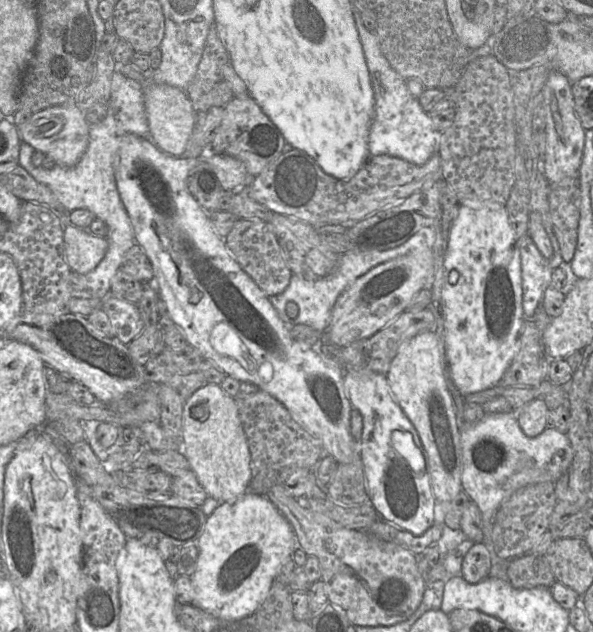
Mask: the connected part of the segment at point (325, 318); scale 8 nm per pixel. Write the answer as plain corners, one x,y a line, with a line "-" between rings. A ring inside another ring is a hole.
424,227
402,245
389,250
345,252
344,254
339,256
338,265
331,274
325,277
315,279
304,278
302,276
292,274
289,285
284,290
284,292
269,297
269,300
277,311
279,317
289,327
296,324
306,324
318,331
322,336
324,336
330,325
332,310
338,297
346,289
348,289
359,277
363,276
369,270
379,264
382,264
400,256
408,255
415,250
432,250
434,242
435,228
-
289,302
295,303
298,306
298,315
294,319
289,318
286,313
286,305

